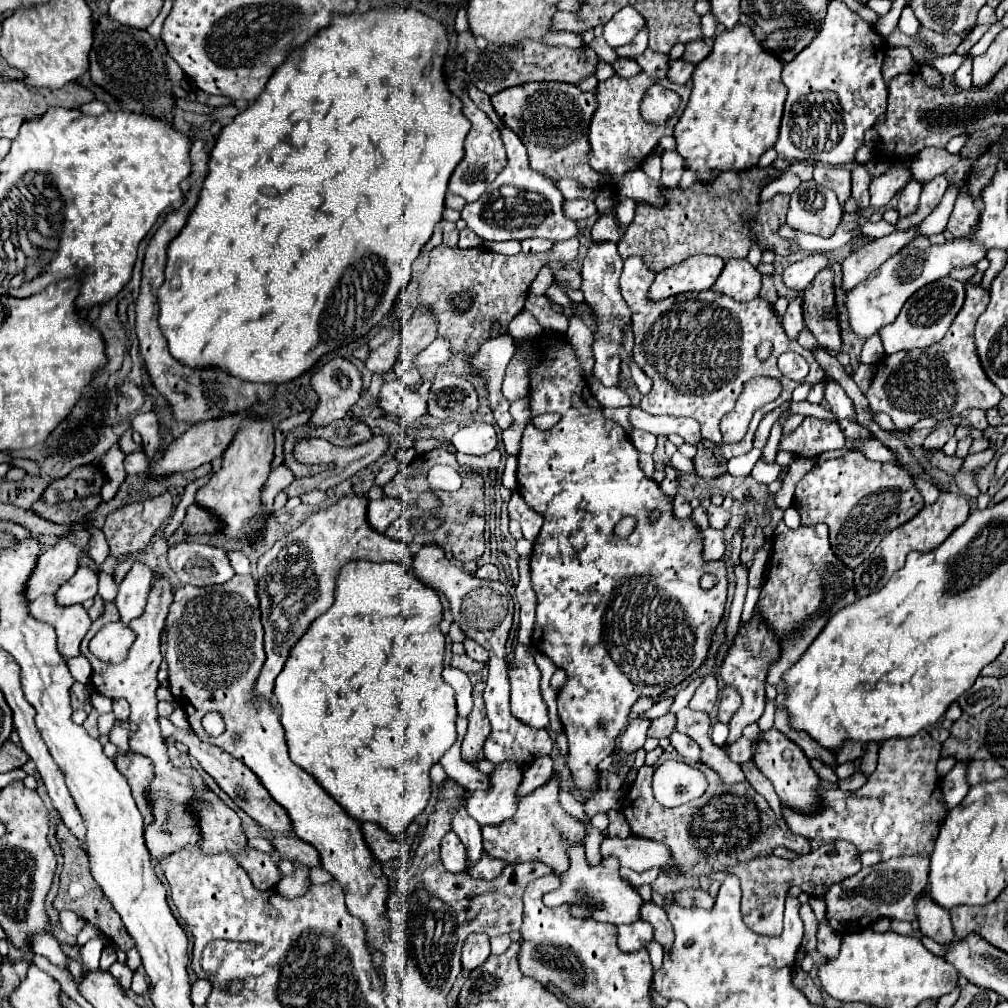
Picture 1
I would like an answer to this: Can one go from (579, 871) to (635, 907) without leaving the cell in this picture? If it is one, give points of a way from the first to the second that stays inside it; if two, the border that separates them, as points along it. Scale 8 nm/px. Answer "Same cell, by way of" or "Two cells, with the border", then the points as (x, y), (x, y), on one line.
Same cell, by way of (607, 888)

